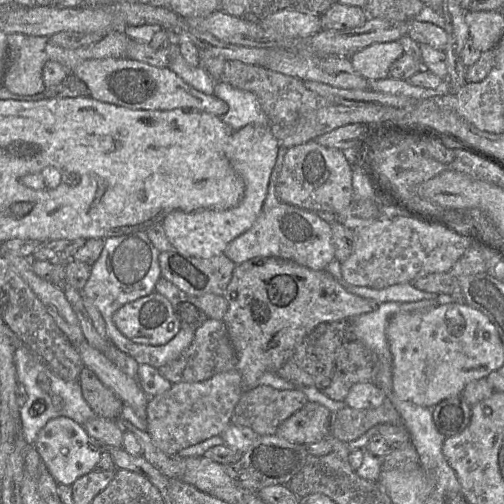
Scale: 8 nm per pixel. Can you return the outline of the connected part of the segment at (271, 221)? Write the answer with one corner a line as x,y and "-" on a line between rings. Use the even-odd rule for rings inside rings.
282,202
268,211
262,210
252,227
227,245
224,254
236,265
257,257
274,257
295,262
312,270
324,270
335,259
330,224
312,211

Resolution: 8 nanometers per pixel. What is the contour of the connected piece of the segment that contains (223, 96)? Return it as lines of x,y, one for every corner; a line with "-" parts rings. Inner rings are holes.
219,81
216,82
212,95
227,103
229,109
221,118
233,132
248,124
268,126
267,116
253,93

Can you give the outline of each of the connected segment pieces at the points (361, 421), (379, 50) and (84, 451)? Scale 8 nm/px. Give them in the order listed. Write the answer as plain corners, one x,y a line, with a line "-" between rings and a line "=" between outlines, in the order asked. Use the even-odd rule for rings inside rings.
386,398
377,408
354,409
346,406
332,412
331,435
343,442
349,442
365,434
370,428
382,424
397,425
400,416
392,403
=
395,40
367,46
352,54
349,59
354,70
371,81
387,78
390,66
402,54
404,49
=
59,416
49,420
39,431
34,444
48,472
57,483
71,485
89,473
99,461
103,448
86,429
71,418

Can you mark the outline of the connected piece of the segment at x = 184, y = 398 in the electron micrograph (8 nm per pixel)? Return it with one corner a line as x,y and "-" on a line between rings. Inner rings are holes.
235,370
216,374
202,382
172,384
171,388
165,393
149,397
146,431
162,451
167,454
178,454
184,448
193,446
210,437
221,435
231,423
232,414
242,394
241,376

